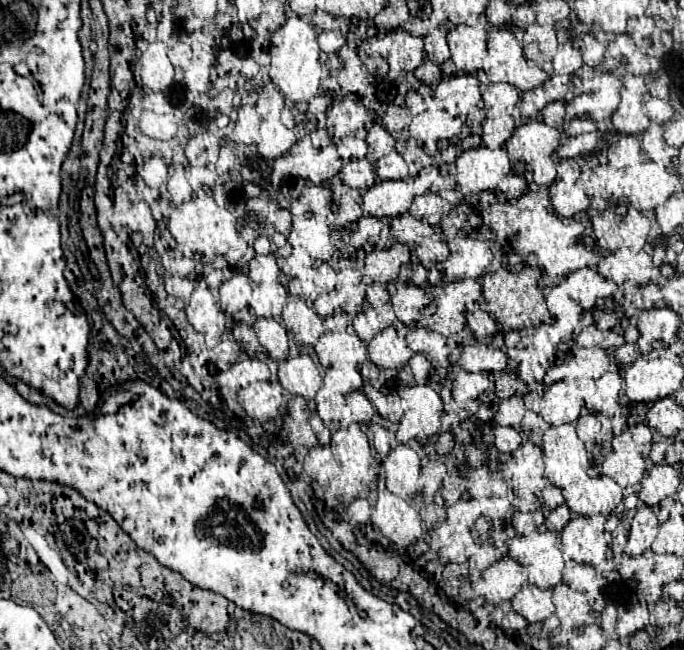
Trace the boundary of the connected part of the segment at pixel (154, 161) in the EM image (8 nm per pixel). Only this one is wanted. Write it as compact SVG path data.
M160 156L151 157L144 163L139 171L139 175L150 188L155 189L155 185L160 185L160 179L162 177L163 183L166 183L168 180L167 163Z

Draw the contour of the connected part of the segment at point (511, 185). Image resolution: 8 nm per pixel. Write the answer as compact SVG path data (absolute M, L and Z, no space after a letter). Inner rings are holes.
M509 173L509 175L499 183L499 187L497 188L501 189L508 199L518 199L523 194L526 187L527 183L523 177Z

